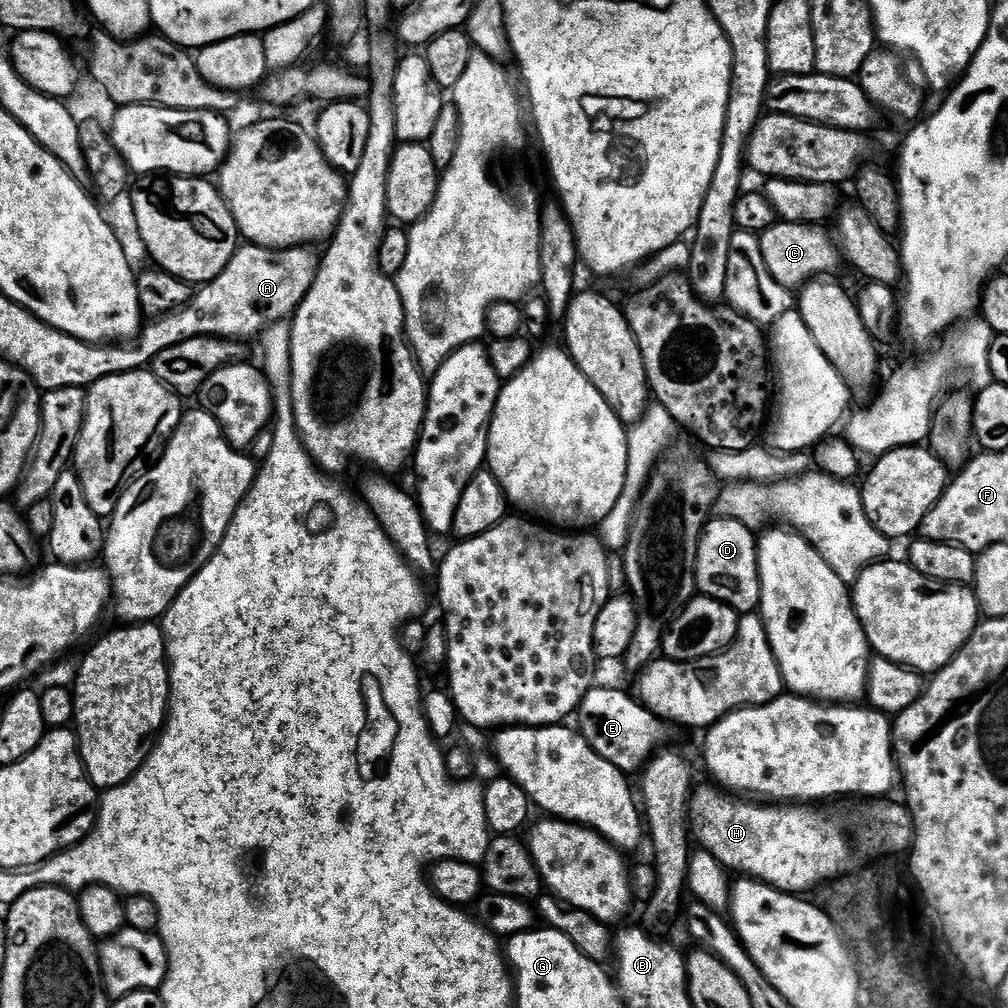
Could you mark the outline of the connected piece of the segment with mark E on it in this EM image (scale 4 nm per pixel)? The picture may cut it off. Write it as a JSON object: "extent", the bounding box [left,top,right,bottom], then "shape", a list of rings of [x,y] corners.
{"extent":[578,686,665,773],"shape":[[[593,686],[580,699],[578,731],[599,756],[606,758],[606,762],[610,762],[619,772],[639,773],[661,747],[659,744],[665,725],[635,695],[627,696],[620,688],[600,687]]]}

